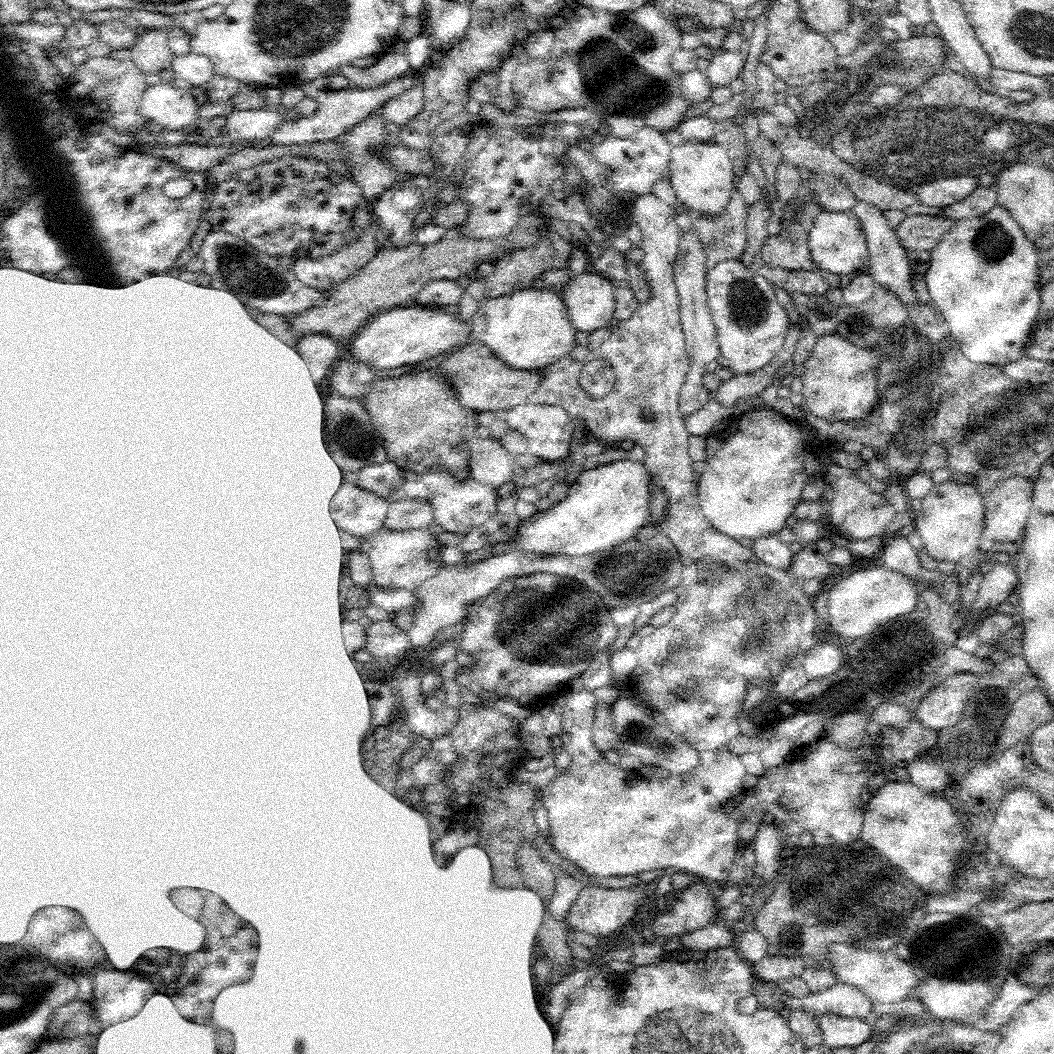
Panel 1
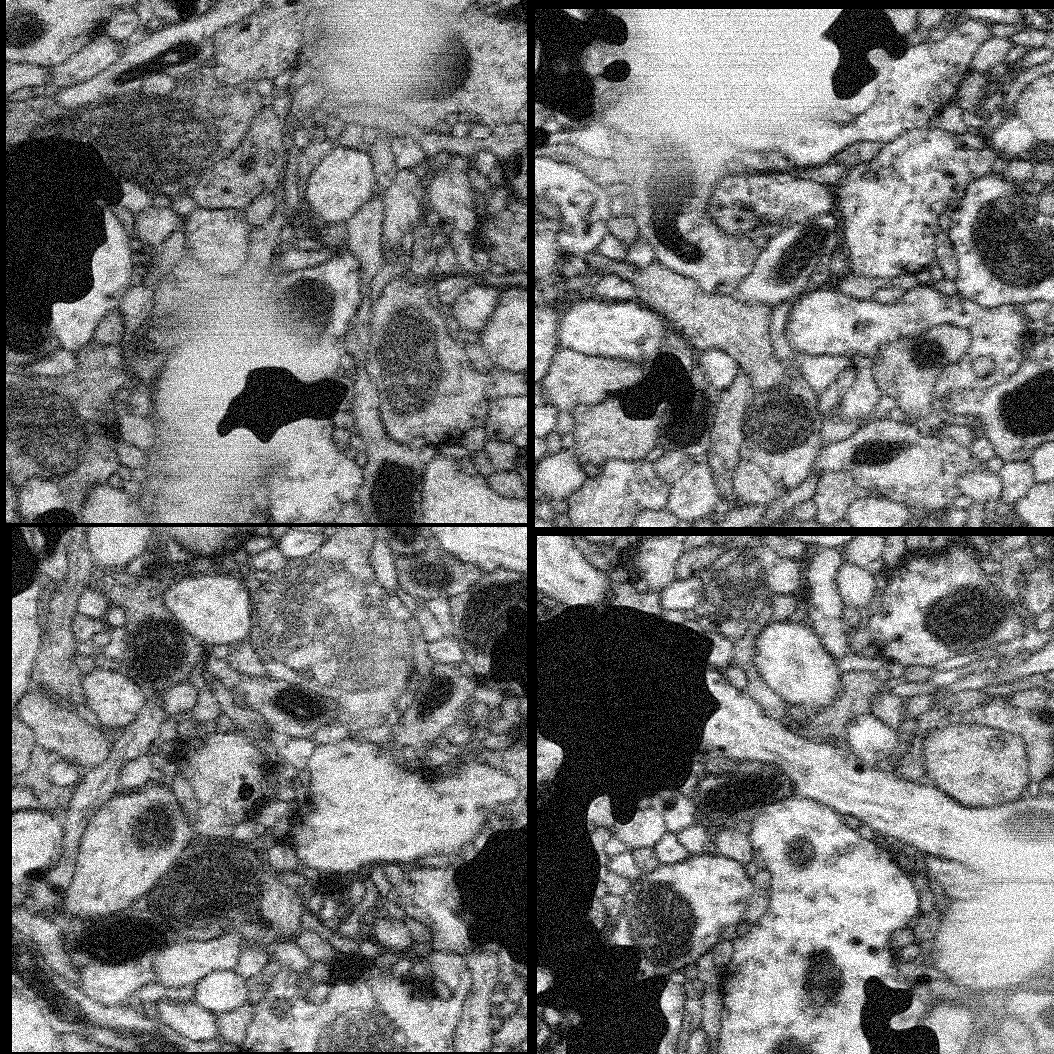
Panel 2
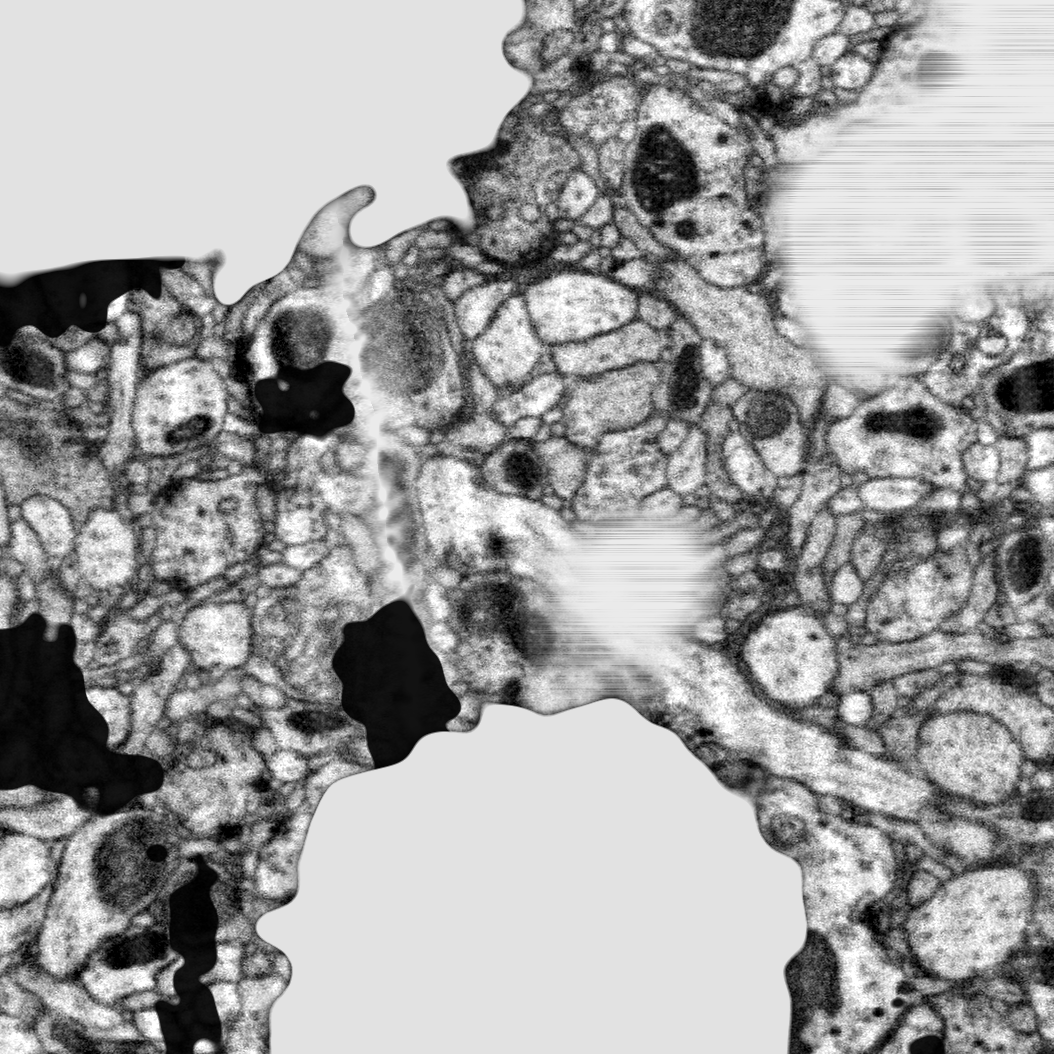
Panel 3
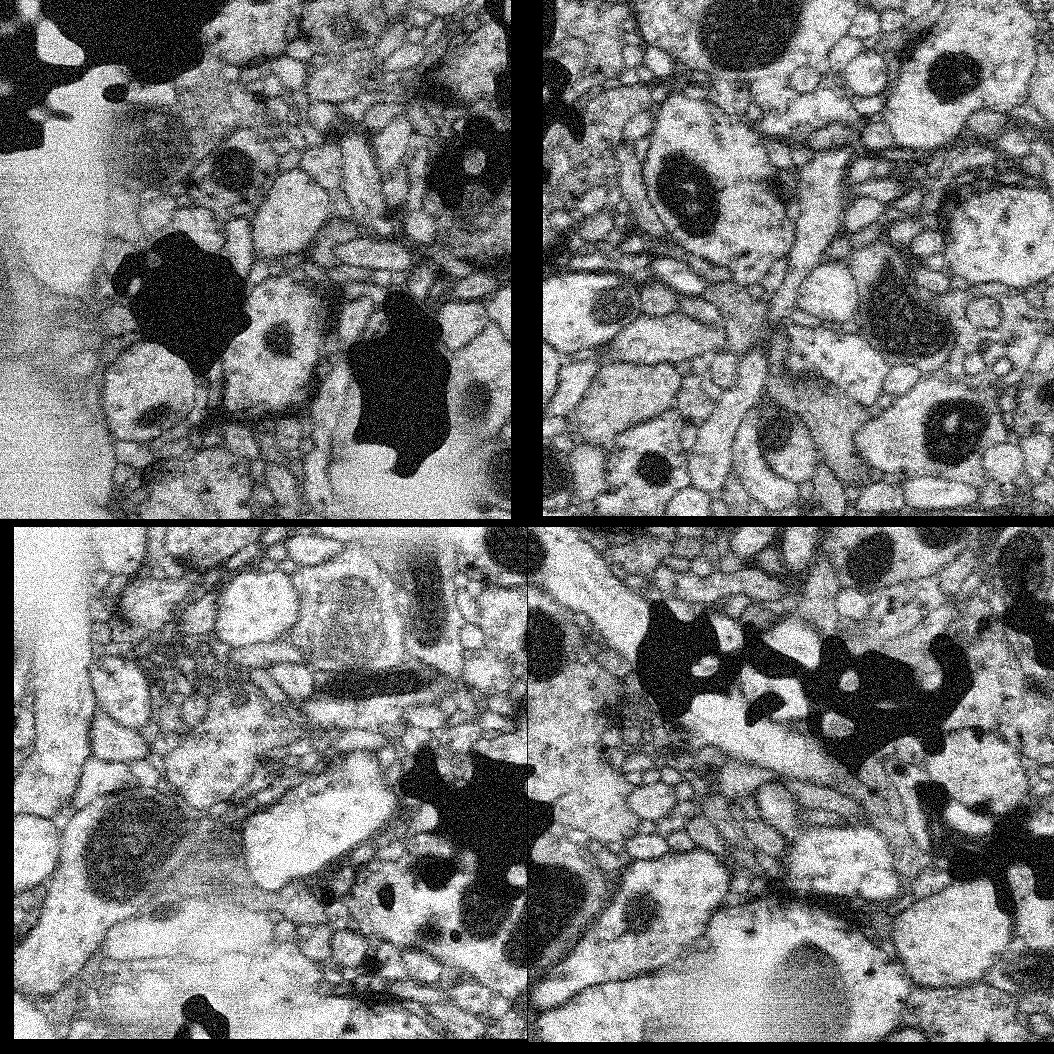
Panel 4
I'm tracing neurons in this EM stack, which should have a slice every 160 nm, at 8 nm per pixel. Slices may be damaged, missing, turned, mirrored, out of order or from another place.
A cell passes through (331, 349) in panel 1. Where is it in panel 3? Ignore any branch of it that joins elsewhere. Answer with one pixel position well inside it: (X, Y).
(713, 364)

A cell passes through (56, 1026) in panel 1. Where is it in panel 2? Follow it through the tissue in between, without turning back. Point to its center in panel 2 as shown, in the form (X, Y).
(1018, 1038)

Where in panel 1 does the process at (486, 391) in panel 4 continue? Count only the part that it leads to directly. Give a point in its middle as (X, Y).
(528, 329)

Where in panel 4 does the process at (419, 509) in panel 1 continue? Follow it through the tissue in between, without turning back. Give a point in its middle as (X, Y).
(690, 507)

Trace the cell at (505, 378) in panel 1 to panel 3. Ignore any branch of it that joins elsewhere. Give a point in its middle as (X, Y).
(636, 341)

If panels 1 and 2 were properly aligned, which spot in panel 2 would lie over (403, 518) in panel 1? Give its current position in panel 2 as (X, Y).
(639, 518)

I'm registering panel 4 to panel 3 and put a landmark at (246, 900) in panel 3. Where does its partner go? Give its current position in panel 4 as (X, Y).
(257, 872)

